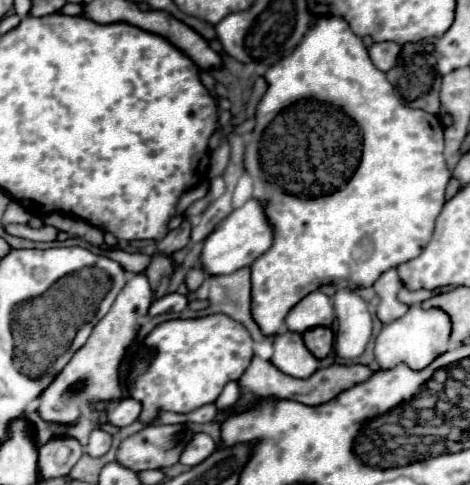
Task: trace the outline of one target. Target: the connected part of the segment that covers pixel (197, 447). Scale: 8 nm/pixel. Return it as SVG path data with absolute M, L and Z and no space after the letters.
M195 433L193 439L191 439L191 441L187 443L187 447L183 449L179 463L193 467L193 465L205 461L215 449L217 449L217 443L215 443L209 435L205 435L205 433Z

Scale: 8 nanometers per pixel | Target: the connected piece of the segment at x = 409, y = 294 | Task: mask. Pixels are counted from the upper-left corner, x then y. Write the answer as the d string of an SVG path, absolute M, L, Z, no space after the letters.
M401 289L399 291L399 295L397 295L397 299L401 301L401 303L405 303L405 305L413 305L413 303L423 303L425 299L429 299L433 293L431 291L427 291L427 289L419 289L419 291L409 291L409 289Z

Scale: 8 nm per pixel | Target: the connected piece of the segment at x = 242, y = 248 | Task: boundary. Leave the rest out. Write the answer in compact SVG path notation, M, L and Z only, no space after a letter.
M249 199L243 207L235 209L225 221L221 221L215 231L205 239L201 251L201 267L209 275L227 275L241 267L249 267L257 257L261 257L273 245L273 227L265 215L265 207L257 199Z

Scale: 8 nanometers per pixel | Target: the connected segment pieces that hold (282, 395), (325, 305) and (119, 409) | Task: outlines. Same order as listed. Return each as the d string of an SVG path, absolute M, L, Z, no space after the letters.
M253 357L251 365L245 369L245 373L239 379L239 385L243 389L243 399L239 401L241 405L249 405L249 393L255 399L259 397L277 397L277 399L293 399L293 401L301 401L305 405L321 405L329 399L333 399L337 393L365 381L369 375L373 373L373 369L365 367L365 365L329 365L329 367L321 367L317 369L311 377L307 379L297 379L291 375L285 375L283 371L279 371L277 367L273 367L271 361L263 361L259 357Z
M313 291L289 311L285 323L289 331L297 333L305 333L313 327L329 327L333 323L333 303L325 293Z
M131 397L123 399L121 403L117 403L117 405L107 413L109 423L115 425L115 427L127 427L127 425L131 425L133 421L137 421L139 415L141 415L141 403L135 401L135 399L131 399Z

